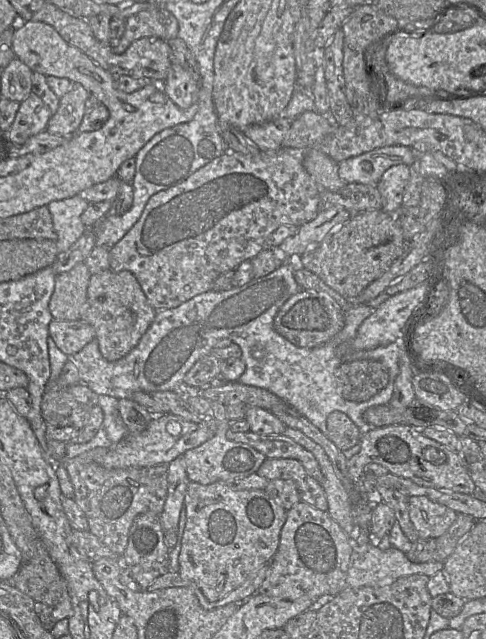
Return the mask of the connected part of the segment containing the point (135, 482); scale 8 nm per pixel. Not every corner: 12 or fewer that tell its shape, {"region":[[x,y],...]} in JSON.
{"region":[[64,461],[89,531],[122,556],[134,519],[161,515],[168,465]]}

